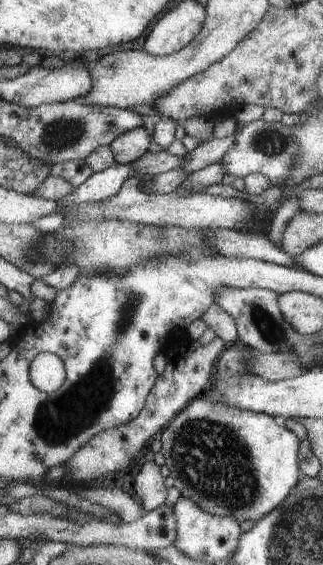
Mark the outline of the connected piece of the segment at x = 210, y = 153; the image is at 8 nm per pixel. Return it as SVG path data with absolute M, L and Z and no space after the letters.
M236 135L225 139L214 138L212 141L202 142L196 149L185 155L182 171L189 174L204 169L209 165L221 162L221 159L228 153L236 143Z

